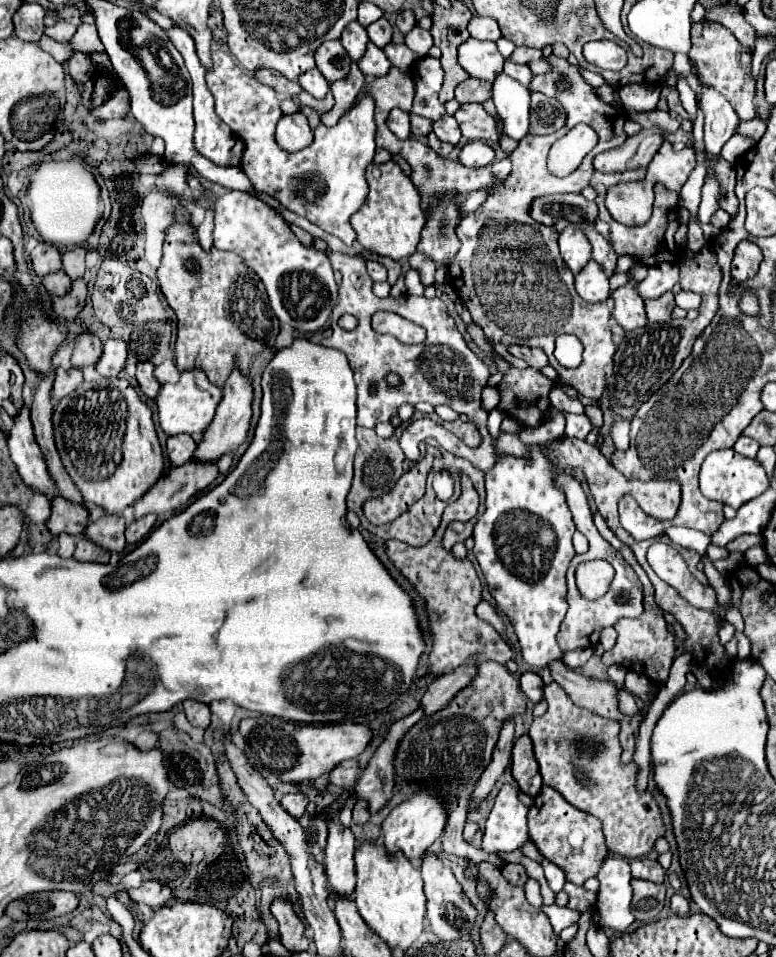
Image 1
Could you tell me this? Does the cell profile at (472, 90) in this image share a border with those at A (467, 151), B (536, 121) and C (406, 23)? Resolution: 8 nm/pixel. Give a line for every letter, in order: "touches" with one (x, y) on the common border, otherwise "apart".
A: apart
B: apart
C: apart

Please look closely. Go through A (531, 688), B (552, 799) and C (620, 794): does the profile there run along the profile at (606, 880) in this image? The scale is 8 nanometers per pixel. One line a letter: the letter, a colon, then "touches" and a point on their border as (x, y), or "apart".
A: apart
B: touches (601, 865)
C: touches (620, 855)

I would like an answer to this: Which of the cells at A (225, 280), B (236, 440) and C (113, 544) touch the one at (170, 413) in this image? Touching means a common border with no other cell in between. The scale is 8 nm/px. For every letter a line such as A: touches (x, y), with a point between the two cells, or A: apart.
A: touches (205, 374)
B: touches (214, 412)
C: apart

